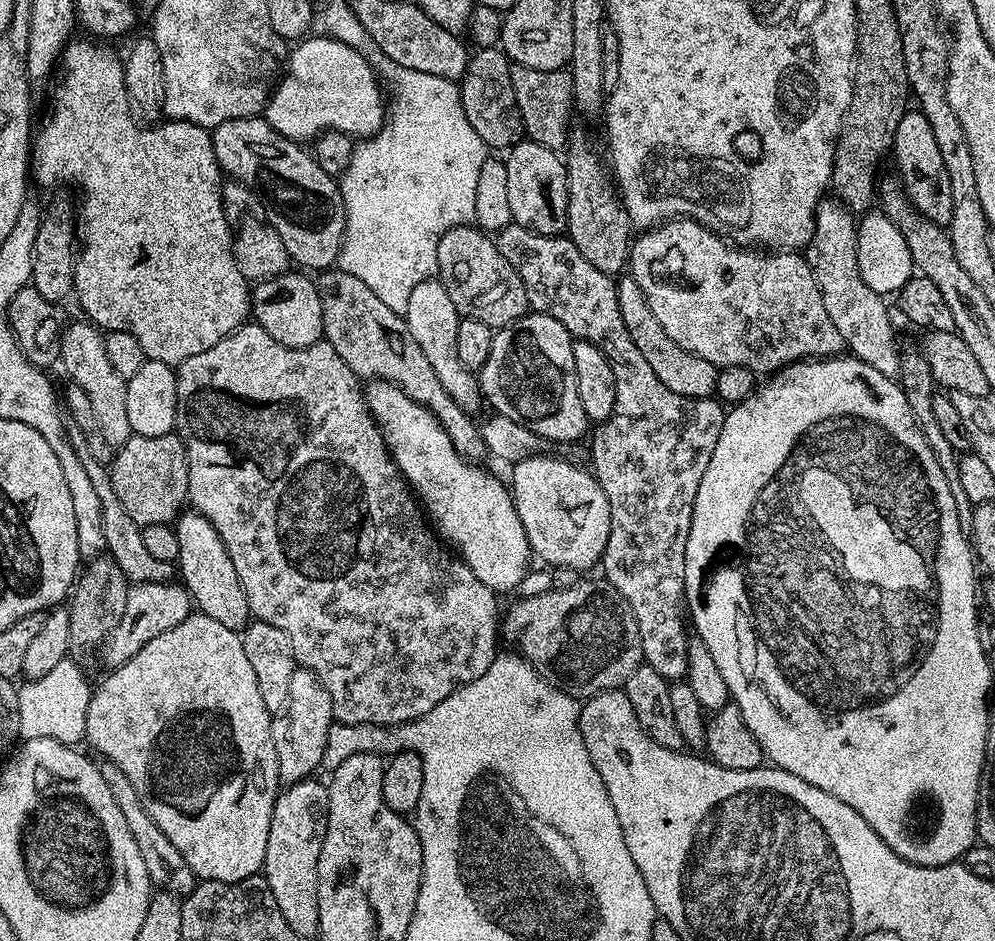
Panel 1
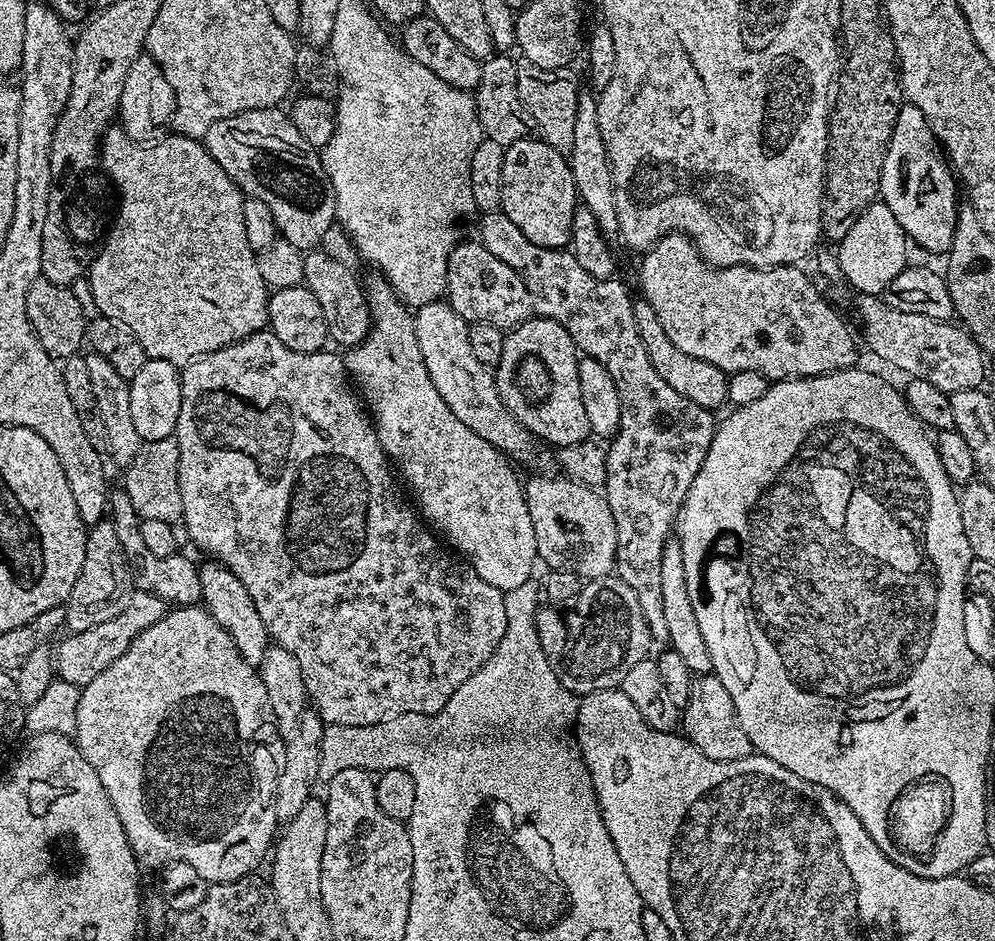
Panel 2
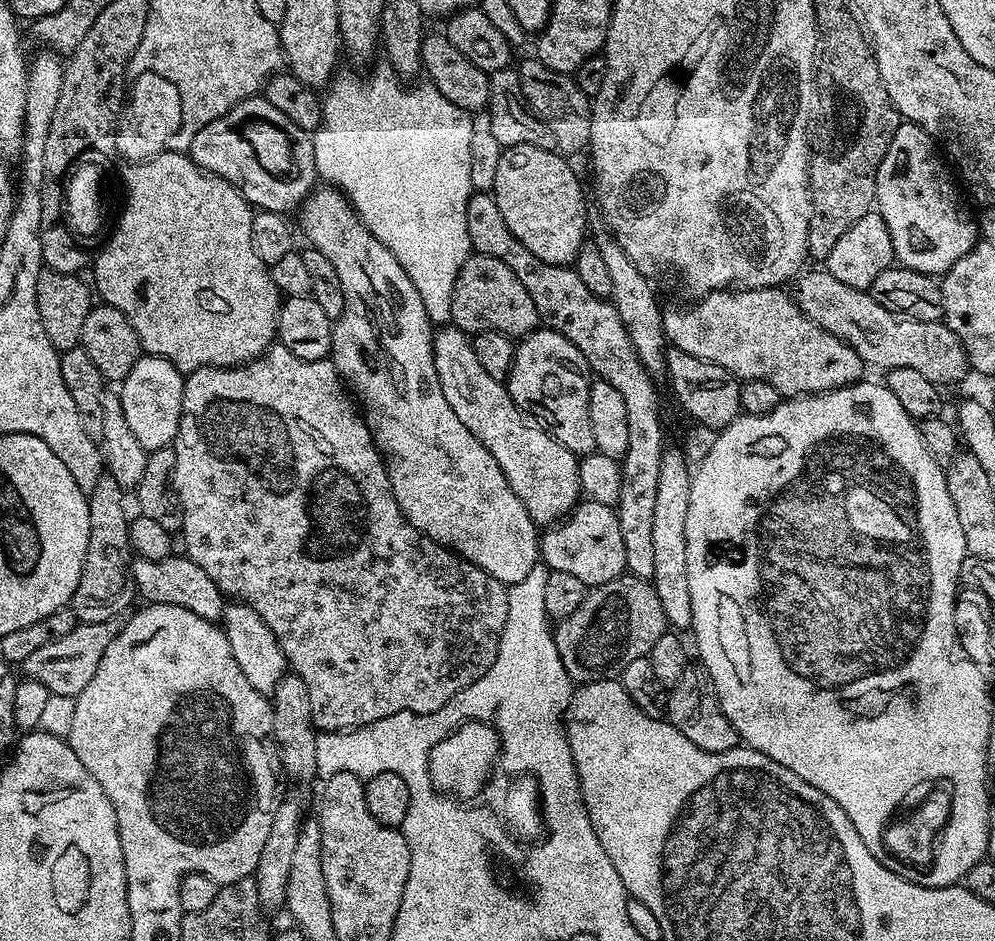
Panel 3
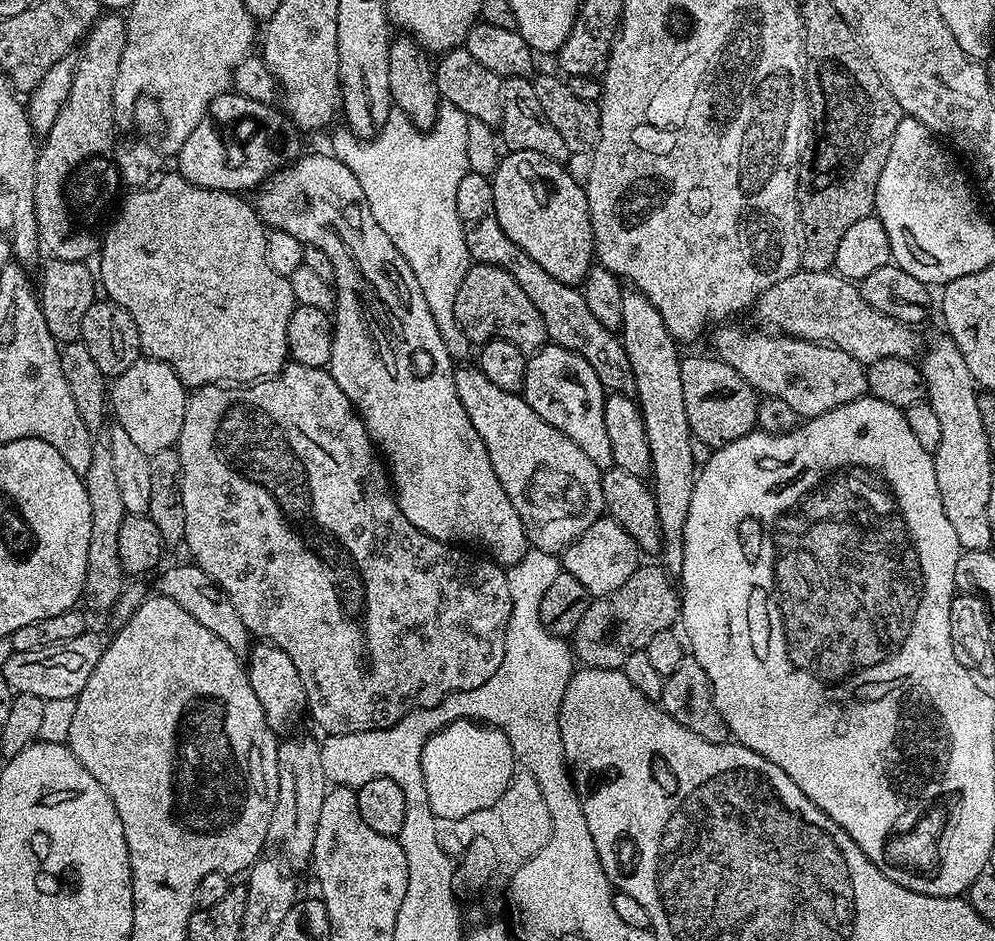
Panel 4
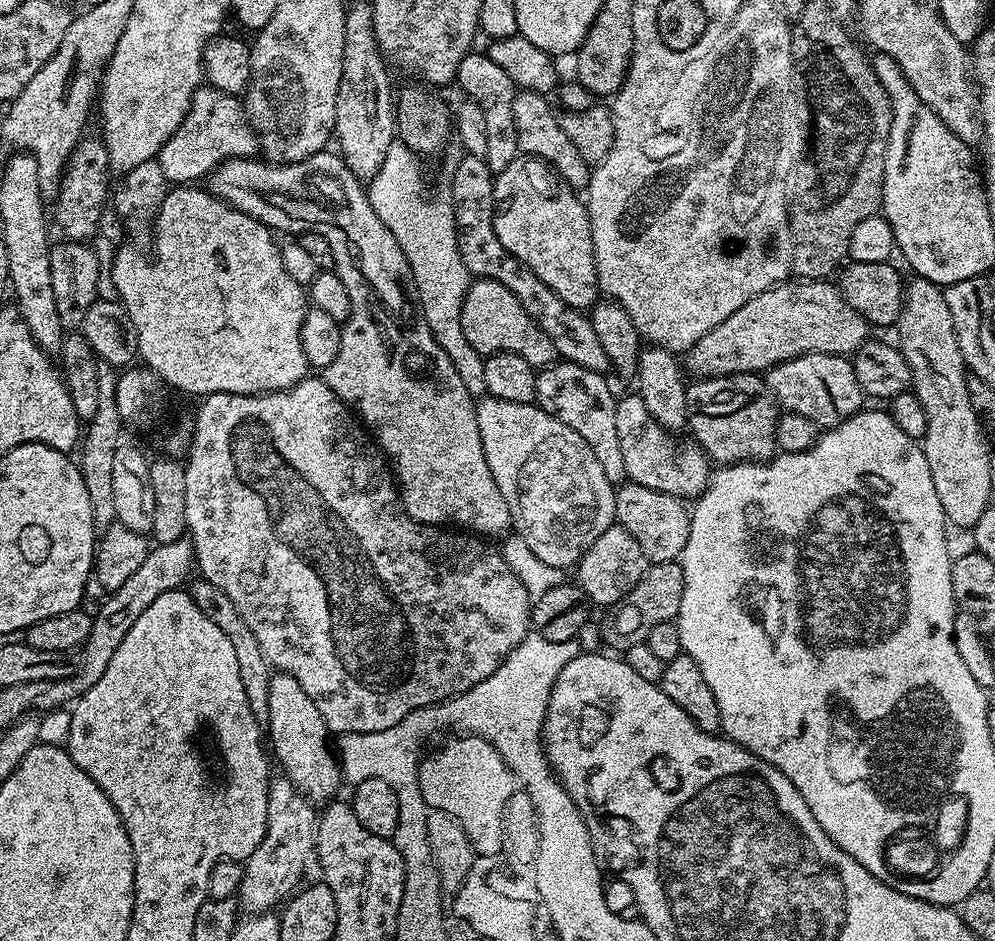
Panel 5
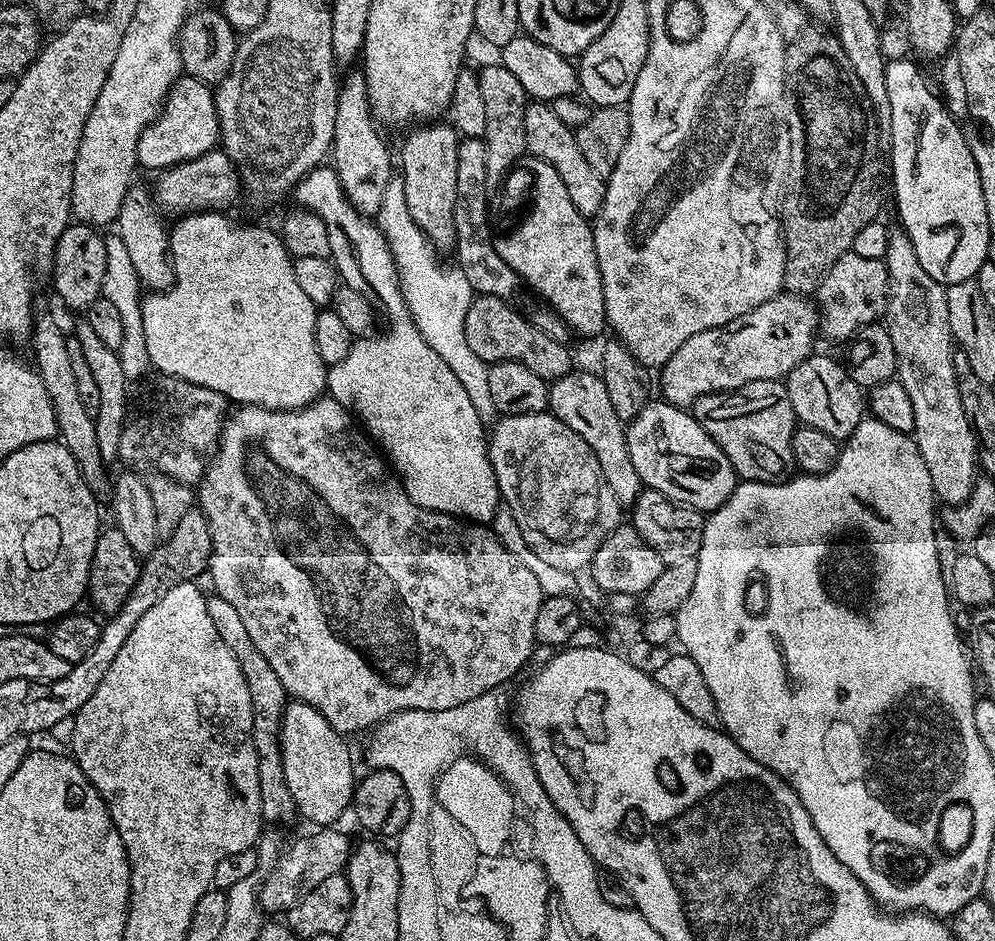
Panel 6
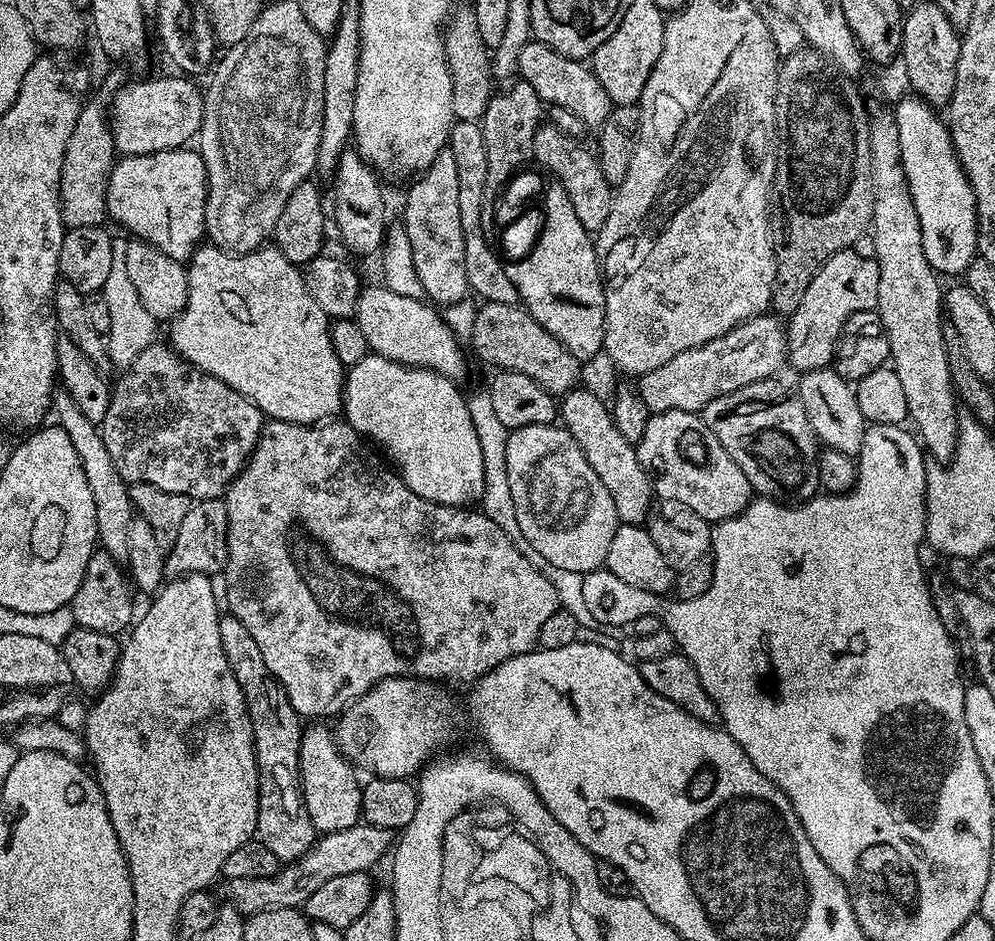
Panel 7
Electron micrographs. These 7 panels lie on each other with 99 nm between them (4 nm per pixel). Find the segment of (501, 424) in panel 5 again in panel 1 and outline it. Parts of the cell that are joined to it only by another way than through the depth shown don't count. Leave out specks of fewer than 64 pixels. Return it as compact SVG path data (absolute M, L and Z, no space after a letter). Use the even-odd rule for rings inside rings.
M439 279L423 280L414 286L410 294L410 306L402 313L404 321L408 324L410 334L414 334L414 342L422 346L426 358L430 358L430 366L434 366L434 374L438 374L438 382L446 386L446 394L464 411L472 414L475 408L482 404L482 393L477 373L466 367L462 358L458 358L458 326L461 314L450 302L450 294L446 294L444 285Z

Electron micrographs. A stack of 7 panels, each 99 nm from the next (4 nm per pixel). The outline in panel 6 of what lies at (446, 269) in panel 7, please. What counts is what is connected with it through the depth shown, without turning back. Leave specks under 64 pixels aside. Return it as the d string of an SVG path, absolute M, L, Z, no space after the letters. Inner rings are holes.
M432 122L421 132L412 132L404 140L404 145L398 152L398 172L404 182L404 193L406 194L406 210L410 210L410 218L428 236L428 240L438 250L455 249L456 231L454 230L454 186L458 186L458 146L461 137L455 128L447 122Z

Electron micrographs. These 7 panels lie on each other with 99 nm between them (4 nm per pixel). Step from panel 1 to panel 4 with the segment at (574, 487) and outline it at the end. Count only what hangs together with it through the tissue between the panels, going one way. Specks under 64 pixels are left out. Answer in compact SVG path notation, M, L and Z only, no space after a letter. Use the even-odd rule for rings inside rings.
M607 514L596 520L594 526L582 534L582 538L578 538L562 553L563 571L578 578L592 598L618 590L618 586L629 580L630 574L639 570L641 563L642 553L634 538L630 538L628 531Z

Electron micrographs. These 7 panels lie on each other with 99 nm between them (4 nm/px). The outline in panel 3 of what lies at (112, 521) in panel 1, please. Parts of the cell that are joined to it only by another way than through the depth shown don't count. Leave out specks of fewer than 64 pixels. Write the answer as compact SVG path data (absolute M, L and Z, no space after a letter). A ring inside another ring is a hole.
M173 554L164 560L133 559L130 564L132 582L137 593L145 596L148 604L169 604L182 606L190 610L190 614L198 614L198 618L216 622L223 617L226 597L220 587L198 566L189 560L187 555ZM180 555L180 556L179 556Z

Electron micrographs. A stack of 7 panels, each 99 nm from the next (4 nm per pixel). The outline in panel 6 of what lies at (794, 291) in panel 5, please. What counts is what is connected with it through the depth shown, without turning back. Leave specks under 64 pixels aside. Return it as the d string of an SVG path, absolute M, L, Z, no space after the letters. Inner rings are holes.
M781 294L762 302L762 306L754 306L746 314L726 322L726 326L718 326L714 330L702 330L702 334L694 334L694 338L686 338L674 354L659 369L659 395L669 404L691 406L698 398L715 392L733 392L735 388L746 386L750 382L763 380L783 381L807 356L813 355L812 343L818 340L820 317L818 308L808 296Z

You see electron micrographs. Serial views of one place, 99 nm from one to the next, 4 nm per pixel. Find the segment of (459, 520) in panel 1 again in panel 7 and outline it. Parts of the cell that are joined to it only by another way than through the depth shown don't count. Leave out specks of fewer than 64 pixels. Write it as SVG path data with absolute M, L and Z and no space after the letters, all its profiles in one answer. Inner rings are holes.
M191 147L171 148L170 150L162 150L158 154L138 154L137 156L120 156L116 163L112 165L112 173L108 175L108 211L107 215L112 216L125 228L129 237L137 240L144 240L148 244L153 244L158 250L162 250L162 254L166 254L170 258L181 262L191 261L192 256L200 247L205 239L204 219L206 218L206 198L208 197L208 174L206 166L202 162L199 151L193 150ZM369 354L362 358L362 362L347 369L342 416L349 426L373 445L380 444L379 451L391 461L404 485L414 490L414 494L435 504L463 508L475 505L482 498L484 470L482 449L474 430L474 422L470 422L468 402L465 393L460 393L456 384L459 383L453 377L431 372L428 368L409 368L385 356Z

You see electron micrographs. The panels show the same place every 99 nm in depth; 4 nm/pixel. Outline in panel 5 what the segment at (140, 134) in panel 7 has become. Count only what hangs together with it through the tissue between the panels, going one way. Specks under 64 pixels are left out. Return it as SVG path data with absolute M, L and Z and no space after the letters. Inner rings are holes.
M201 86L192 95L186 118L170 134L155 160L162 166L169 185L188 186L205 179L222 162L234 156L252 158L258 152L258 137L244 113L243 103L237 97L211 86Z

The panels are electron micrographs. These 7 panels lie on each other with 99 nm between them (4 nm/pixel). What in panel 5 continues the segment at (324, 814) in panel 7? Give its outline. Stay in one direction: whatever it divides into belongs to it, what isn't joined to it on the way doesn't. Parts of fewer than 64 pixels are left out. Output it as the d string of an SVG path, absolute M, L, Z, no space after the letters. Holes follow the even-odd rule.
M276 672L270 682L266 736L275 763L277 760L284 767L281 769L289 782L313 805L327 805L339 790L340 780L342 784L342 765L333 745L328 745L330 733L326 722L322 722L322 714L318 714L318 706L302 690L298 678L285 672Z

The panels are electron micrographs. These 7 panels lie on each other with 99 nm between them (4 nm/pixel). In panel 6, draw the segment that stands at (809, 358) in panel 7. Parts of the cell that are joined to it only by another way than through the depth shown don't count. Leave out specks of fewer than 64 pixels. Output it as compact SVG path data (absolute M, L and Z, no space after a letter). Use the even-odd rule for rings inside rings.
M853 254L838 258L832 269L820 278L814 300L820 317L819 335L828 340L851 341L861 328L885 319L888 311L888 265L883 259L860 258Z

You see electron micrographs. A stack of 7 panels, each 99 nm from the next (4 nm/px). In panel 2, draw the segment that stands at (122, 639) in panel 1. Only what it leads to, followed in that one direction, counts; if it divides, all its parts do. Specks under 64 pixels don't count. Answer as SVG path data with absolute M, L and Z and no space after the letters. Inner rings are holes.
M133 591L130 602L122 614L114 614L114 618L109 618L106 622L98 622L98 626L90 626L90 630L82 630L65 635L65 640L54 648L54 672L57 677L71 684L83 686L94 682L102 670L106 670L126 650L130 650L130 642L142 634L154 622L163 618L166 605L162 598L158 598L149 592Z

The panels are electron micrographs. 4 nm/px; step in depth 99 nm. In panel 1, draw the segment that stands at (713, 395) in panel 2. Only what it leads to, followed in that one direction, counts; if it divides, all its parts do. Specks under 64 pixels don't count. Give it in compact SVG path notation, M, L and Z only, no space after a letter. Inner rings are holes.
M624 274L616 280L616 293L618 294L618 310L622 310L622 322L626 322L626 331L629 332L634 346L646 358L646 362L658 374L658 378L674 394L682 394L686 398L702 400L715 393L715 382L718 370L706 358L698 358L698 354L690 354L690 350L682 350L666 330L654 318L654 310L646 302L646 294L642 294L642 286L634 282L630 274Z

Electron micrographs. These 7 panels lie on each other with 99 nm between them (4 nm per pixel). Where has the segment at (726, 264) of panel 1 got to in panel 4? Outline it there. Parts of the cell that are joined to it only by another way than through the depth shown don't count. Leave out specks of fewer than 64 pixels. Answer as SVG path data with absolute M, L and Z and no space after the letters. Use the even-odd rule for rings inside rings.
M736 322L721 323L711 333L711 351L716 359L734 366L734 370L738 370L738 374L746 378L757 393L785 401L800 418L821 416L867 393L865 365L850 358L846 350L835 348L833 344L799 340L797 336L773 334L768 330L755 332L752 328L732 323Z

